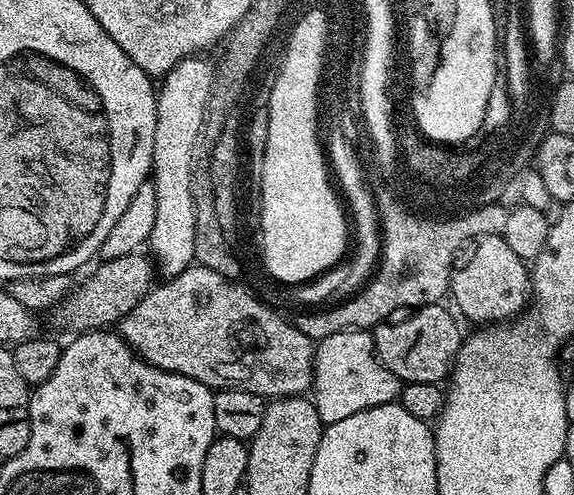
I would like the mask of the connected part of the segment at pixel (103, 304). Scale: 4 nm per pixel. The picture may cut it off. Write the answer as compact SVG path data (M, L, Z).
M143 252L117 256L117 260L100 261L98 265L80 286L78 283L71 293L50 311L49 317L61 329L86 332L114 327L126 314L131 314L133 308L137 308L137 304L151 291L157 278L154 261Z

